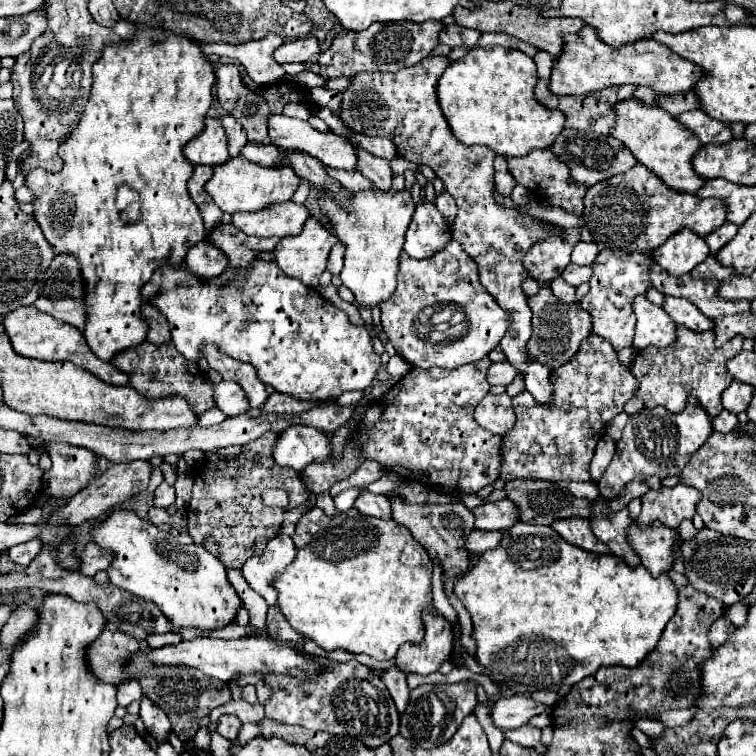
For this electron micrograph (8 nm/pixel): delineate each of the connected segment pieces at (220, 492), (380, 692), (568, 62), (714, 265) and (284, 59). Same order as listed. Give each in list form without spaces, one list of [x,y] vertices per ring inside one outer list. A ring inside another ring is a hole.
[[[267,433],[261,439],[247,443],[243,447],[243,453],[237,459],[221,461],[215,453],[205,453],[207,459],[197,469],[225,469],[231,463],[231,475],[227,475],[225,485],[215,485],[215,481],[205,481],[203,475],[195,475],[193,485],[193,497],[187,507],[187,529],[193,537],[195,545],[201,545],[205,537],[213,537],[219,545],[219,559],[227,569],[241,569],[241,565],[255,555],[255,539],[277,537],[283,513],[285,509],[265,507],[261,501],[261,493],[271,487],[279,487],[289,493],[289,507],[301,507],[307,503],[309,493],[305,491],[305,485],[301,483],[297,471],[287,467],[277,467],[273,459],[273,443],[277,435]],[[239,469],[239,471],[237,471]],[[245,469],[245,471],[243,471]]]
[[[321,657],[325,671],[315,679],[293,679],[289,675],[267,675],[265,681],[273,687],[271,699],[265,703],[265,717],[285,723],[301,725],[311,731],[327,731],[335,735],[351,735],[369,747],[379,747],[399,733],[399,713],[383,685],[371,675],[369,667],[357,663],[337,663]]]
[[[583,27],[575,35],[565,35],[563,51],[553,65],[549,77],[549,91],[553,95],[589,95],[605,87],[615,85],[639,85],[651,87],[657,95],[675,95],[689,91],[703,77],[701,69],[691,61],[681,59],[671,49],[655,43],[653,39],[639,39],[637,43],[627,43],[625,47],[605,45],[593,27]]]
[[[715,255],[707,257],[701,265],[697,265],[697,267],[691,271],[691,277],[693,277],[693,279],[717,279],[717,281],[725,281],[725,279],[729,279],[729,275],[733,275],[731,269],[729,269],[729,267],[723,267],[723,265],[715,259]]]
[[[307,35],[303,39],[293,39],[275,49],[273,57],[277,63],[307,63],[313,55],[319,55],[319,39],[315,35]]]

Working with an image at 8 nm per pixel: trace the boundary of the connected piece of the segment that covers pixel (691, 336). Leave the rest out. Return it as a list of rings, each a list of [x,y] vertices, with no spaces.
[[[677,327],[677,341],[673,347],[667,349],[655,349],[649,347],[641,351],[635,359],[635,365],[631,367],[633,377],[639,381],[637,397],[643,399],[647,409],[653,409],[657,405],[663,405],[669,413],[681,413],[687,405],[689,397],[699,399],[697,403],[707,411],[707,415],[715,417],[721,413],[721,393],[729,387],[733,377],[727,373],[725,357],[715,347],[715,335],[713,331],[695,333],[685,327]]]

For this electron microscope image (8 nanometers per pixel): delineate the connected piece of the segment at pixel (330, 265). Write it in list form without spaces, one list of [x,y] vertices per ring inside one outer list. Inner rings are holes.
[[[335,243],[333,249],[331,249],[331,255],[329,255],[329,261],[327,261],[327,271],[333,273],[333,275],[339,275],[341,273],[341,267],[343,267],[343,251],[345,247],[341,243]]]

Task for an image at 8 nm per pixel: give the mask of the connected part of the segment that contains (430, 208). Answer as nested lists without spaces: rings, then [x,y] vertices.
[[[429,201],[417,203],[413,219],[405,233],[405,251],[413,259],[425,259],[437,253],[451,239],[445,217]]]

